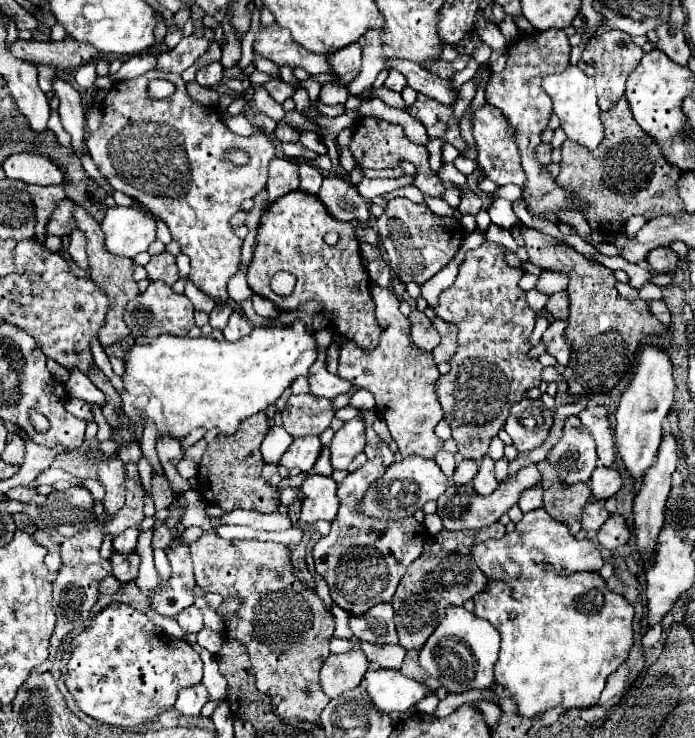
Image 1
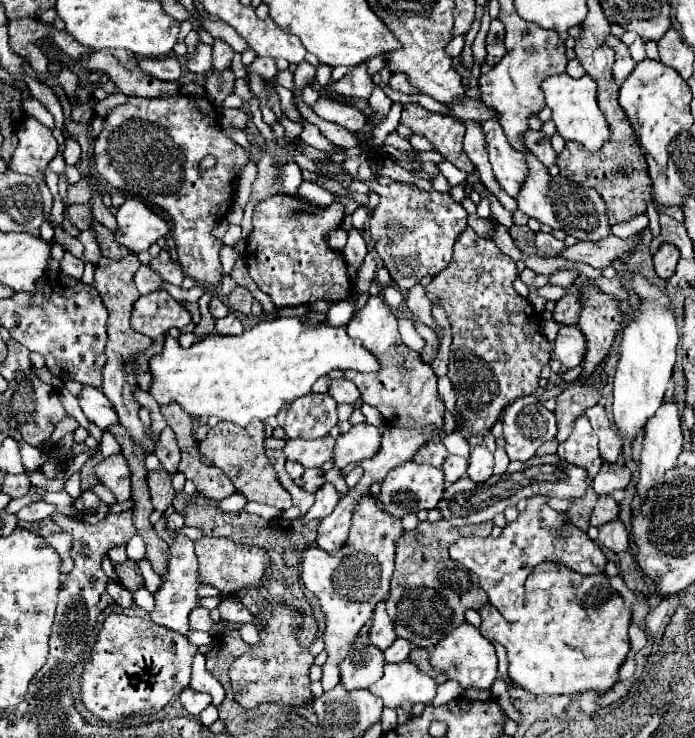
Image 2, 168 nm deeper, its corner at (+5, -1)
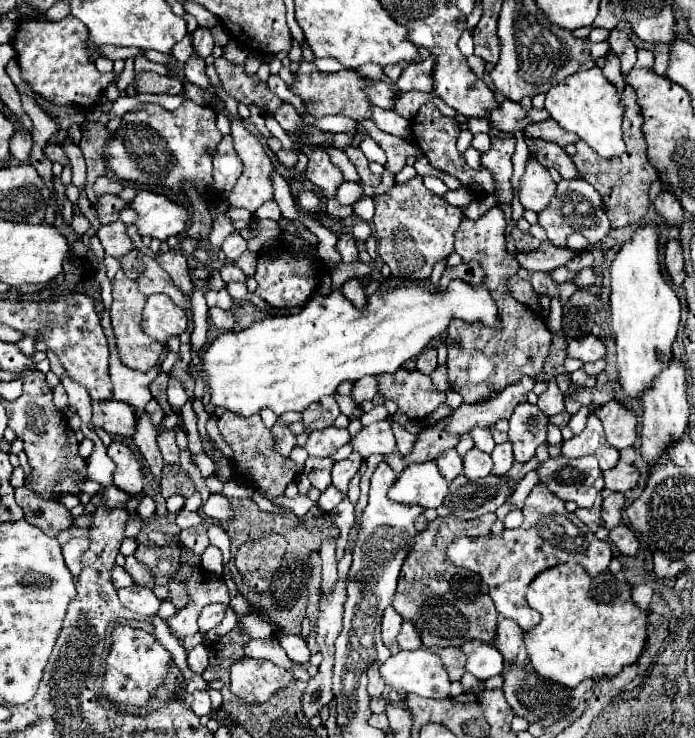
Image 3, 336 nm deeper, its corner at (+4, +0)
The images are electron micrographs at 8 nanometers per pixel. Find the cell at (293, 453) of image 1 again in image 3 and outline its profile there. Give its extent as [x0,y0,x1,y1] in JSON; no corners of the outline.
[304,427,350,457]

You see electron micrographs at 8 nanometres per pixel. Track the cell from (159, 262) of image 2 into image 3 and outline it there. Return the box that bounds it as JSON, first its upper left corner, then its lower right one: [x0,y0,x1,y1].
[156,249,194,293]

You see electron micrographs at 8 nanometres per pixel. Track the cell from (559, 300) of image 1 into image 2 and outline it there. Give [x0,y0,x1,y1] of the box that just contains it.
[553,294,581,326]

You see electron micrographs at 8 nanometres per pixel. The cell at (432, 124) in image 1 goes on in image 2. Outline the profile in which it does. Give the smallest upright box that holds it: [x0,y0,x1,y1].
[401,104,473,174]

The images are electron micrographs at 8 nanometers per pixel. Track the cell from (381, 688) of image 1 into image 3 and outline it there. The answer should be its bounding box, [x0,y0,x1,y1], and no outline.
[380,649,450,699]

